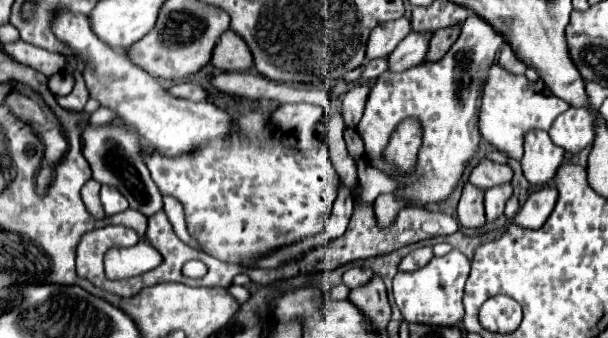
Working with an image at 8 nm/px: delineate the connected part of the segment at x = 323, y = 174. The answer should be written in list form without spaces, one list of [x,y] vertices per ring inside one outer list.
[[[242,108],[232,110],[232,116],[240,120],[240,140],[220,140],[220,144],[208,144],[208,148],[196,156],[168,158],[144,150],[144,164],[148,164],[160,194],[172,196],[184,206],[188,232],[206,254],[228,264],[252,266],[258,258],[282,246],[290,246],[308,236],[320,234],[332,214],[340,180],[332,168],[328,146],[322,138],[316,150],[304,152],[296,148],[294,136],[290,132],[282,132],[282,128],[272,120],[270,112],[260,108]]]

